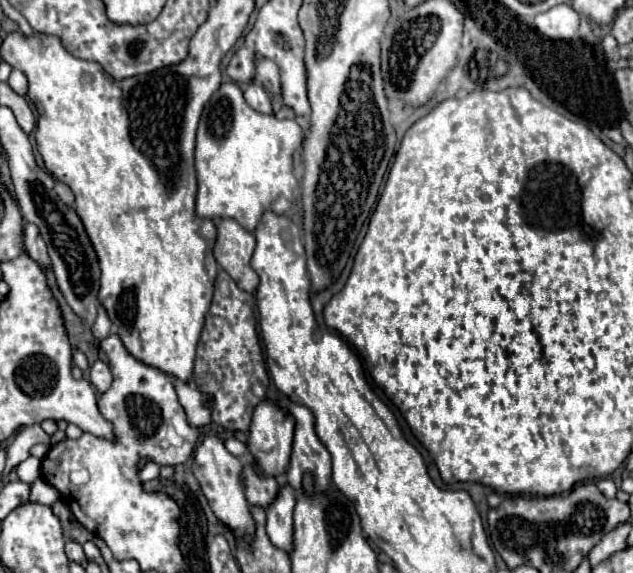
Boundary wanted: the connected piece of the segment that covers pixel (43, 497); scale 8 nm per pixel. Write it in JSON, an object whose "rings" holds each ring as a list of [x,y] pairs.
{"rings":[[[36,479],[30,485],[30,501],[40,505],[52,505],[54,501],[58,501],[58,491],[54,491],[54,487],[50,487],[46,481]]]}

